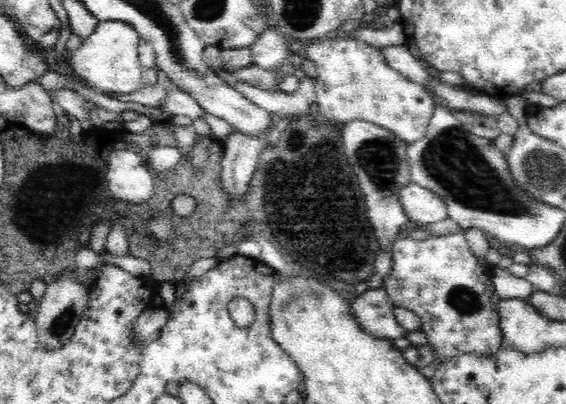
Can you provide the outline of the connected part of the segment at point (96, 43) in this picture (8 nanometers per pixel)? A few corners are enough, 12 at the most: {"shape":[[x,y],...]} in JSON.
{"shape":[[99,22],[71,52],[68,70],[109,93],[140,88],[141,36]]}

